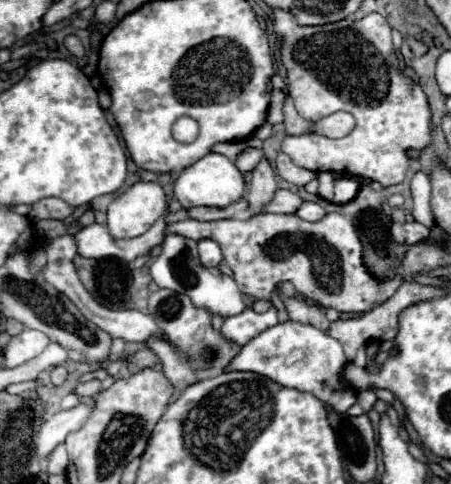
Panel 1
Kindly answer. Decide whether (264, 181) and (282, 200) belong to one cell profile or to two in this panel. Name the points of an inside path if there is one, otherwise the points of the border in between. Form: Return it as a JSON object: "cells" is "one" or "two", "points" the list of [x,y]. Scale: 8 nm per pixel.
{"cells":"two","points":[[263,211],[264,206],[268,205],[269,201],[272,201],[273,195],[277,192],[278,188]]}

